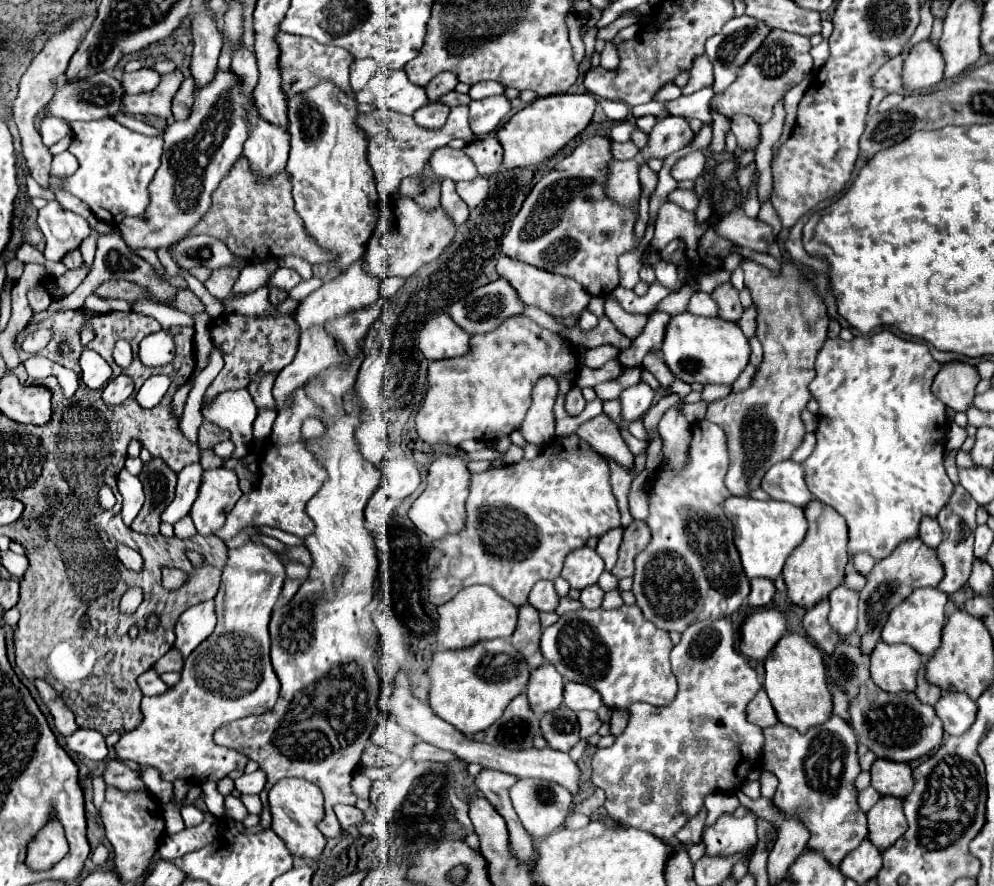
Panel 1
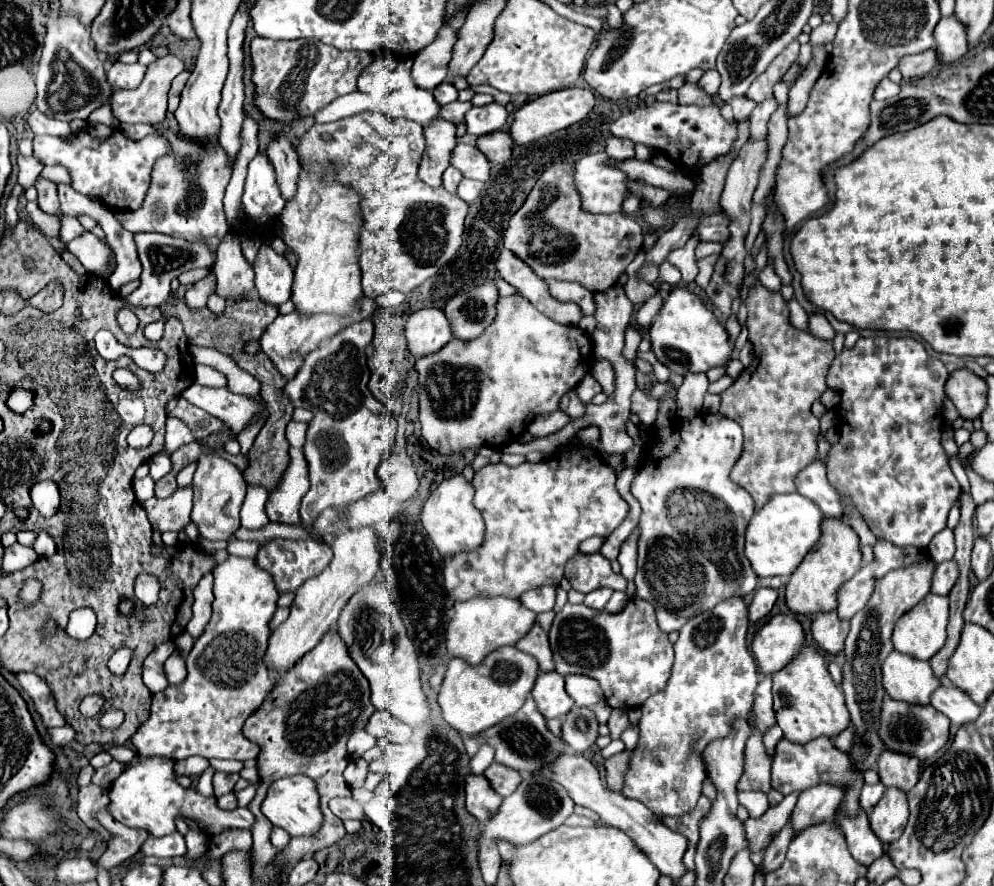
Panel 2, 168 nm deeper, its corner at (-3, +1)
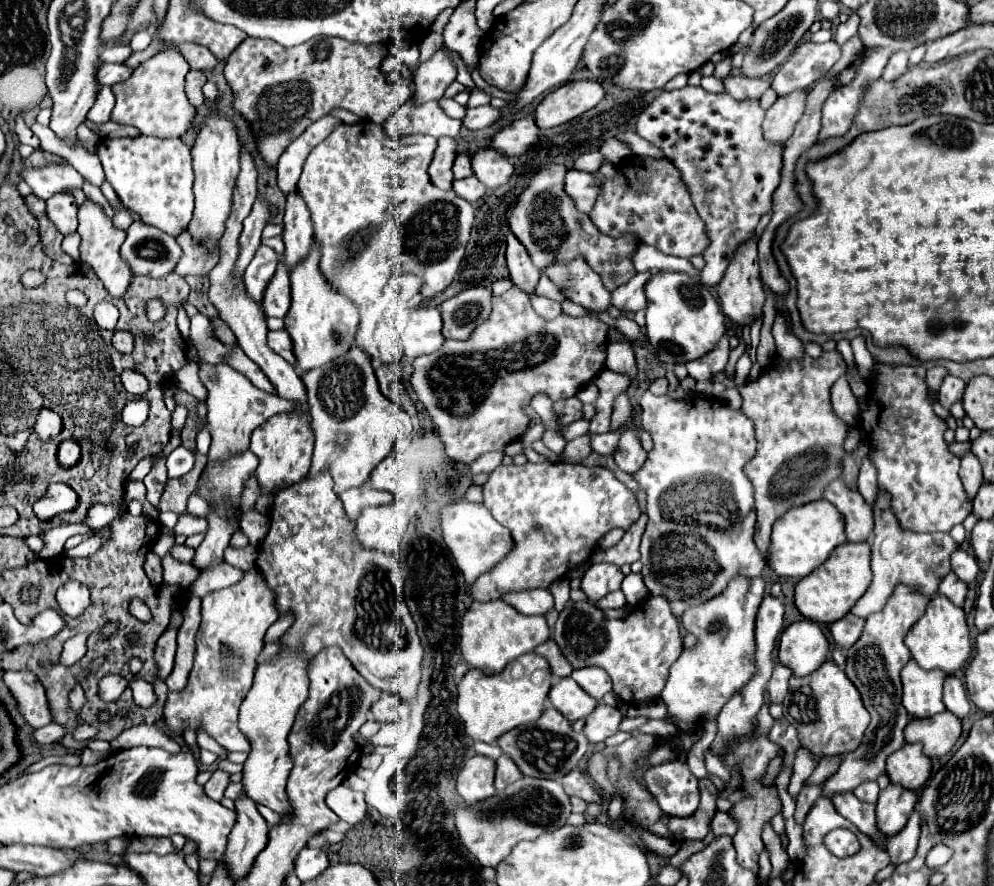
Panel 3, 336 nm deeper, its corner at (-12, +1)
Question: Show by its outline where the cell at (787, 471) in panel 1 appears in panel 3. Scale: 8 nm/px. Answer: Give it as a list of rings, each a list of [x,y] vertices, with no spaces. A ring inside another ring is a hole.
[[[834,480],[824,490],[824,498],[832,502],[844,518],[844,530],[850,542],[864,542],[874,530],[872,508],[858,492],[852,492],[842,480]]]

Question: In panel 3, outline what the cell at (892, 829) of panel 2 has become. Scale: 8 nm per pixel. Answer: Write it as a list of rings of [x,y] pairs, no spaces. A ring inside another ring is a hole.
[[[888,784],[888,788],[880,792],[876,804],[876,820],[880,832],[888,838],[902,832],[908,824],[910,814],[914,812],[916,800],[918,794],[914,794],[912,790],[900,788],[898,784]]]

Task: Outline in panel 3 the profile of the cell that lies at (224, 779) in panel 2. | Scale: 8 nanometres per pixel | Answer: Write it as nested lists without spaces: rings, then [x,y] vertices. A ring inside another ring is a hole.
[[[214,770],[214,774],[212,774],[212,778],[206,782],[206,794],[212,798],[212,800],[222,800],[224,798],[224,792],[226,792],[226,788],[228,788],[228,784],[230,784],[230,774],[228,772],[224,772],[224,770]]]

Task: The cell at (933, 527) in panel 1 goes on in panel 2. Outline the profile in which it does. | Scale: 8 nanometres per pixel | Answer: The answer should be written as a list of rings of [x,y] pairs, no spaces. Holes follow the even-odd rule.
[[[949,528],[941,530],[929,544],[929,554],[935,562],[943,562],[943,560],[951,560],[955,554],[955,542],[953,542],[953,532]]]

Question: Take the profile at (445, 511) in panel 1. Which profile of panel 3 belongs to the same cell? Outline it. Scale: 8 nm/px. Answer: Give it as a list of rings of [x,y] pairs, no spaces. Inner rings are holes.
[[[458,500],[458,502],[444,506],[442,514],[440,514],[440,528],[442,528],[446,546],[452,552],[452,556],[468,584],[472,584],[476,576],[488,572],[488,568],[492,568],[496,562],[500,562],[512,550],[512,536],[510,536],[508,528],[500,526],[484,504]]]

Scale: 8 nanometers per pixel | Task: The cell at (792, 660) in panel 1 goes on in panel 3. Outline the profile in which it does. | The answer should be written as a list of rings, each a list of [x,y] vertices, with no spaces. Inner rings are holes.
[[[826,660],[816,672],[798,678],[790,678],[790,690],[784,698],[784,718],[798,730],[800,742],[814,756],[834,756],[848,754],[860,746],[866,726],[870,724],[870,714],[862,708],[860,694],[854,684],[844,676],[834,660]]]

